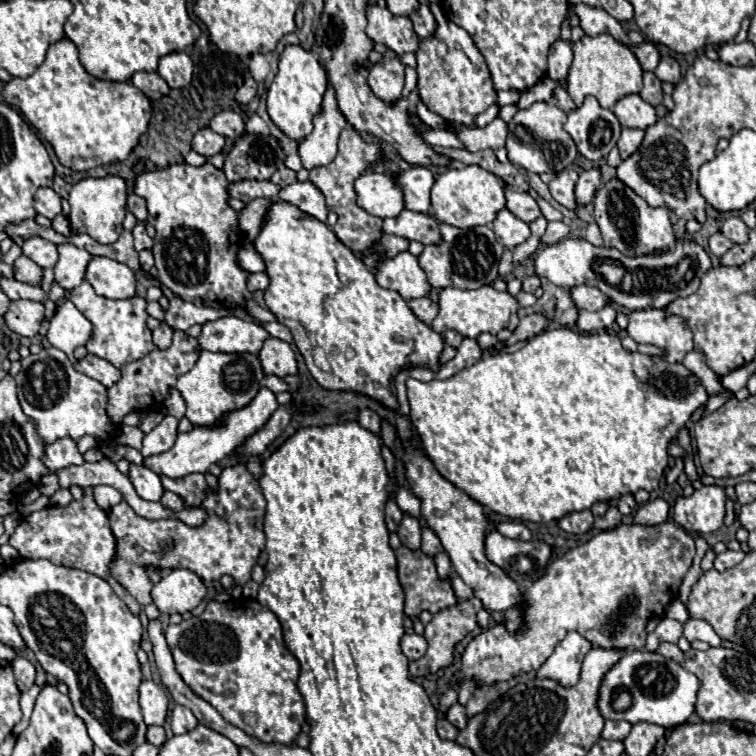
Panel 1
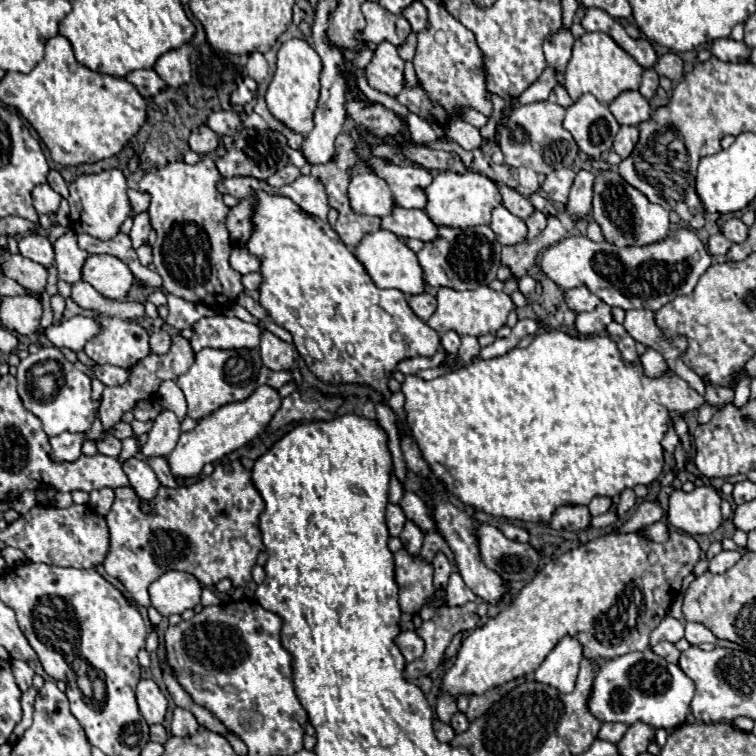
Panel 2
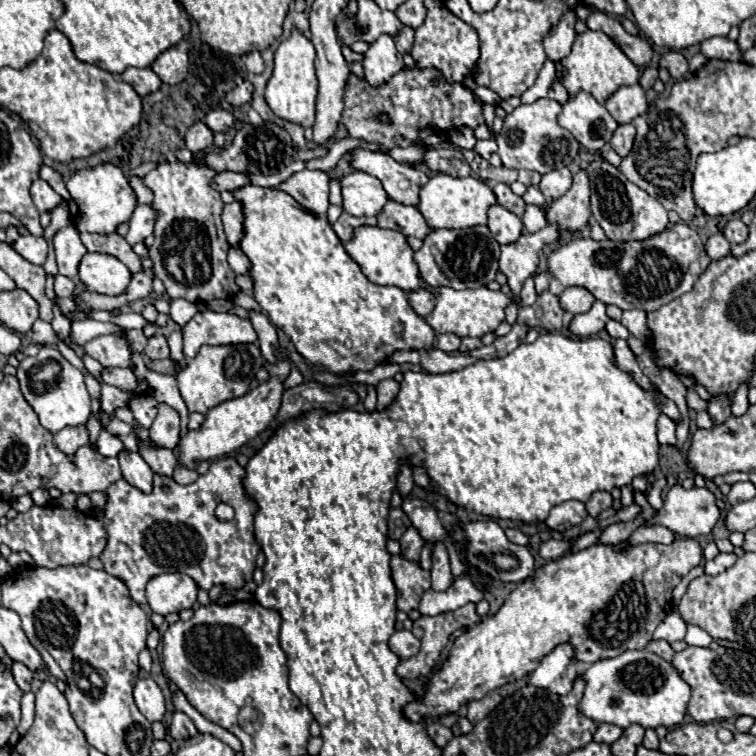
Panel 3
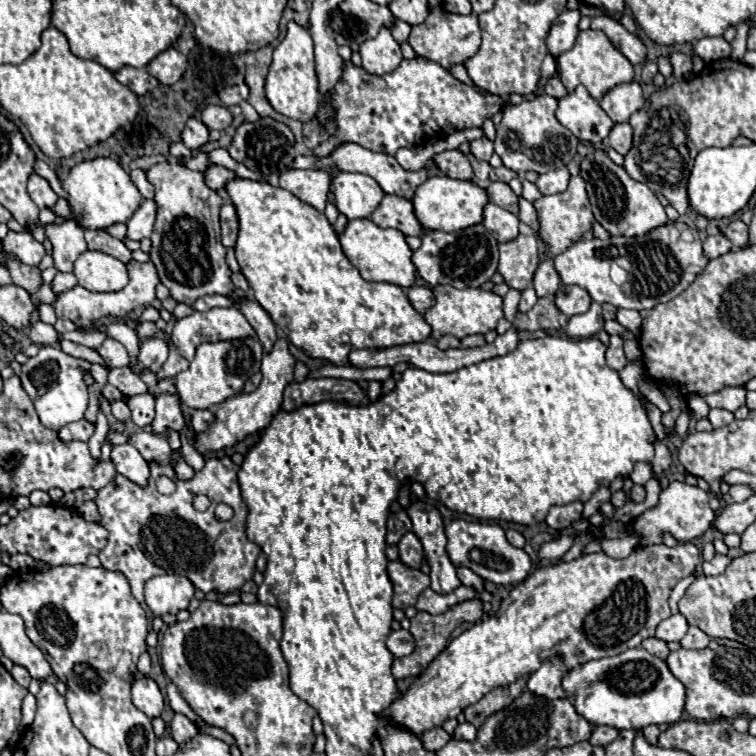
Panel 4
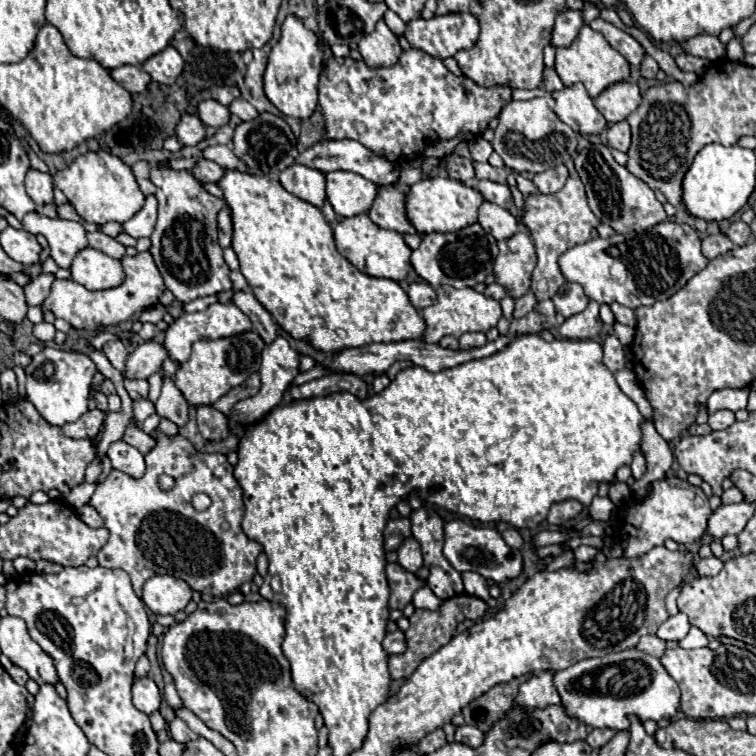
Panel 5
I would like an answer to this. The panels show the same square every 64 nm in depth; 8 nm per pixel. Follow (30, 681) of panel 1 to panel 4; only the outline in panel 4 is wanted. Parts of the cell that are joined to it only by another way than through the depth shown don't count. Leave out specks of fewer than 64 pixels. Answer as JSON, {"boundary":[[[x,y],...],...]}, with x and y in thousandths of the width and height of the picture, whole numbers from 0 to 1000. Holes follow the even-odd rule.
{"boundary":[[[19,881],[16,886],[13,886],[13,892],[19,894],[19,899],[26,905],[26,907],[32,907],[32,910],[37,910],[40,907],[40,892],[37,892],[37,886],[32,884],[32,881]]]}

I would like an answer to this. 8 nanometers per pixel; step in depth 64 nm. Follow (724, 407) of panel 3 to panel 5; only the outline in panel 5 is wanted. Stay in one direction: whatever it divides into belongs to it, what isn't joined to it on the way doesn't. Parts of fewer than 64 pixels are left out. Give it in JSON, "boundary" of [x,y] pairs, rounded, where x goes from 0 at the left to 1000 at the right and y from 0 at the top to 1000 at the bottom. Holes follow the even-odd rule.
{"boundary":[[[950,542],[950,545],[939,548],[937,561],[942,563],[942,569],[958,569],[958,566],[963,566],[971,556],[974,556],[974,553],[971,553],[971,545],[963,545],[963,542]]]}

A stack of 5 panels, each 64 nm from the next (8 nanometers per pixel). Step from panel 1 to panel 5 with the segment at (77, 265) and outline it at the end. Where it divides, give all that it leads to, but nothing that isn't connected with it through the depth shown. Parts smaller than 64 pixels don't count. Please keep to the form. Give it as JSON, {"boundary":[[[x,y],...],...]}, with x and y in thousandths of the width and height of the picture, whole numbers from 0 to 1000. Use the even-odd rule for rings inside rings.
{"boundary":[[[40,280],[32,286],[29,299],[34,307],[56,310],[66,323],[66,339],[79,354],[93,354],[98,339],[116,325],[114,302],[106,294],[61,288],[50,280]]]}

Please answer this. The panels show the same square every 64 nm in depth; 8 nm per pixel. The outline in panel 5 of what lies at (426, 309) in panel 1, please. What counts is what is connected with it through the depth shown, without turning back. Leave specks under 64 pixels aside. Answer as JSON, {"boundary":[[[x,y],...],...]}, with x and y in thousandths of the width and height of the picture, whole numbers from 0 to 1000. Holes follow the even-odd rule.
{"boundary":[[[548,373],[540,378],[540,392],[542,399],[550,410],[561,410],[563,405],[571,405],[577,399],[577,386],[569,376],[563,373]]]}

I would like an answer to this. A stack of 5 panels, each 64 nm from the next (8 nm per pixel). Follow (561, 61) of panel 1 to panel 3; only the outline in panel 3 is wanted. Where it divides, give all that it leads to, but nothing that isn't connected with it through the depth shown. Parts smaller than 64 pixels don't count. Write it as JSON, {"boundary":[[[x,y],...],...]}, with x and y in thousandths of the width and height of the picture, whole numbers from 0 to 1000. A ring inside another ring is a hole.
{"boundary":[[[751,13],[743,21],[743,26],[725,42],[725,48],[720,50],[720,66],[722,66],[725,79],[738,85],[746,74],[751,74],[757,56],[762,50],[759,29],[762,29],[762,19],[757,13]]]}

